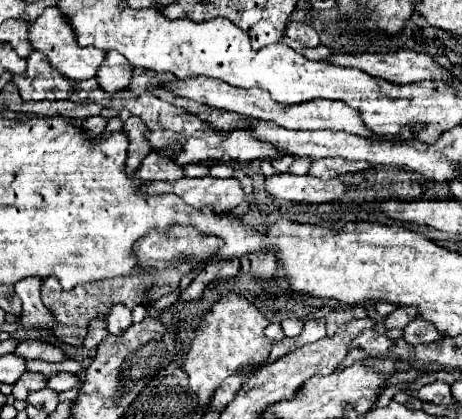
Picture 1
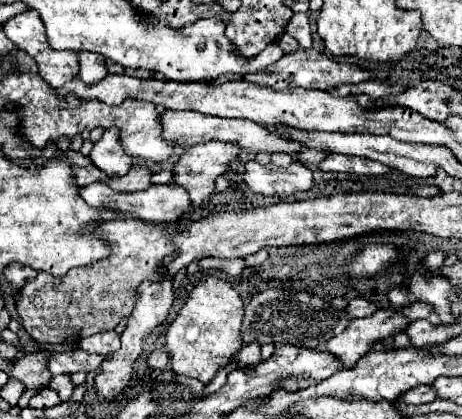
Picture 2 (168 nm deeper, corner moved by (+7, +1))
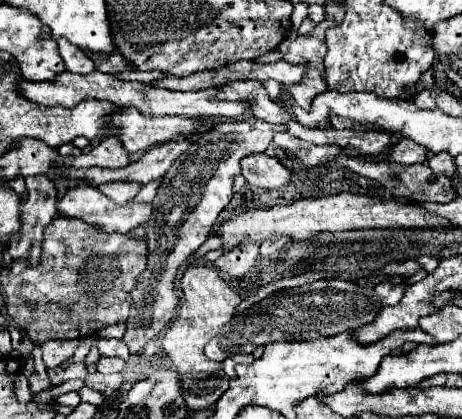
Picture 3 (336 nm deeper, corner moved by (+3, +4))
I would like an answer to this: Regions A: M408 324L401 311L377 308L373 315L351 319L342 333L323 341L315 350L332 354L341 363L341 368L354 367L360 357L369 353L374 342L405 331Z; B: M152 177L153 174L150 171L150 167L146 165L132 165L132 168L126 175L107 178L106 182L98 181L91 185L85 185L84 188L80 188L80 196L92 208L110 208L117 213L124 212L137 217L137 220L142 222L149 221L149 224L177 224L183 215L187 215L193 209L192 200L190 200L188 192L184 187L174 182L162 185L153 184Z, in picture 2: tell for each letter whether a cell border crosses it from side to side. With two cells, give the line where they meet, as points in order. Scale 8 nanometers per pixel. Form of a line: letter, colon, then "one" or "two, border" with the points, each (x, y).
A: one
B: two, border (105, 183), (121, 192), (141, 190), (152, 184)

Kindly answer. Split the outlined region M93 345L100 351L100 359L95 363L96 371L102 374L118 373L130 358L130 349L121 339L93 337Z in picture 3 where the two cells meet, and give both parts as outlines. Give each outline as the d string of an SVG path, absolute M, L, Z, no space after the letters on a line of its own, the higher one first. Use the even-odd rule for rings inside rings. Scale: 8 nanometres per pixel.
M99 336L93 337L93 345L98 347L100 357L117 357L128 361L130 358L130 349L121 339L108 339Z
M102 356L95 364L97 372L102 374L110 374L120 372L127 364L127 361L122 360L122 358Z

